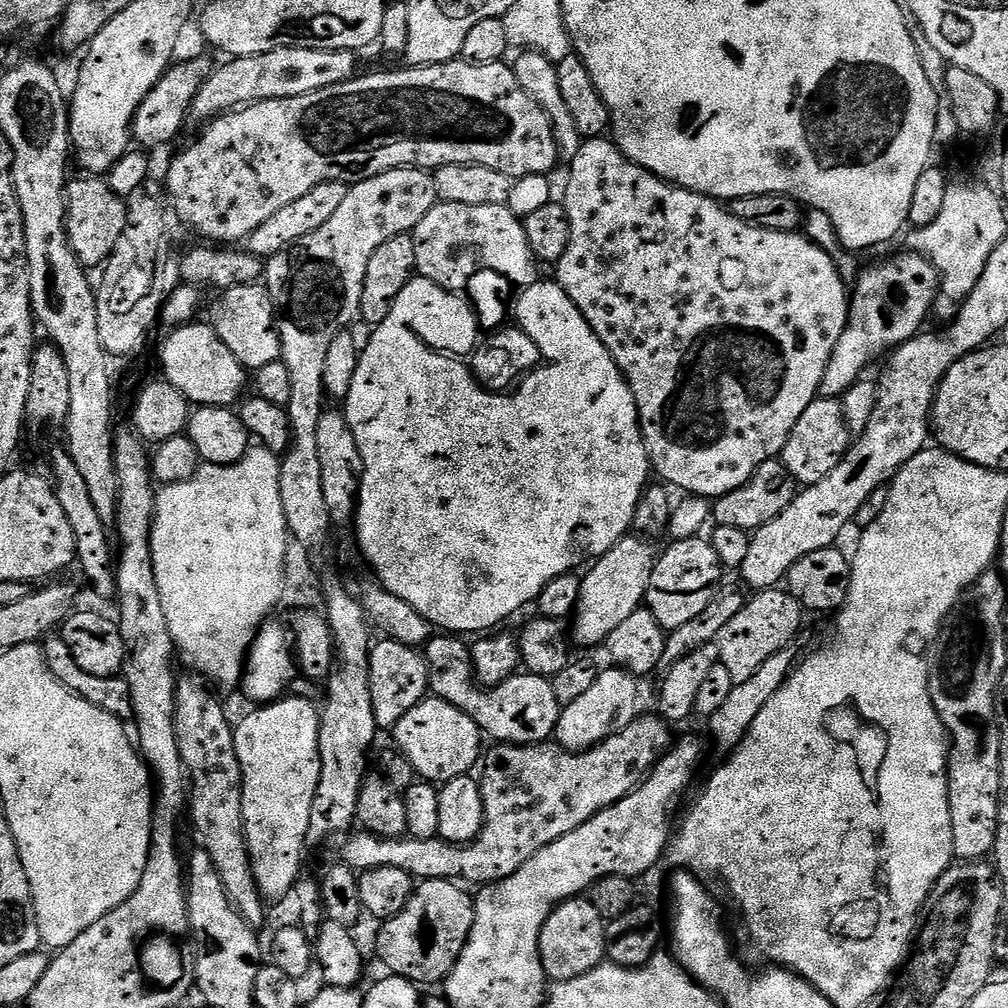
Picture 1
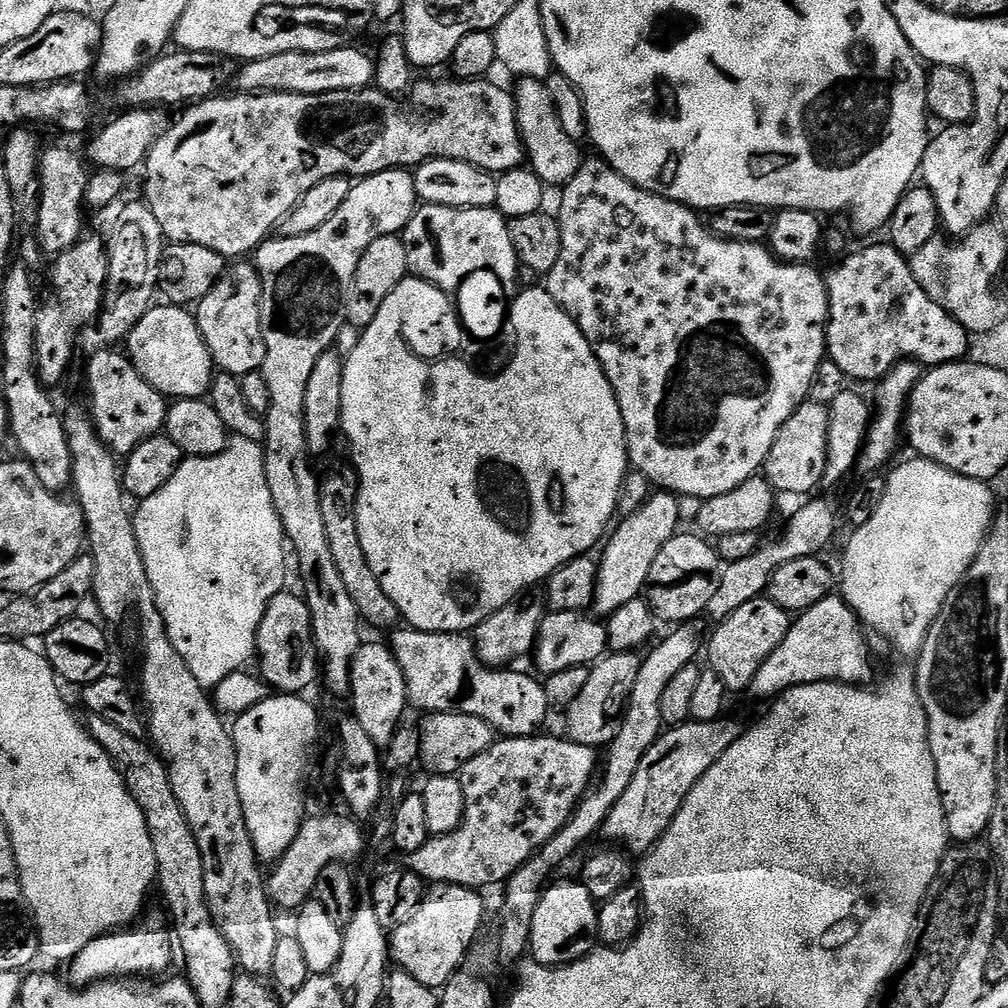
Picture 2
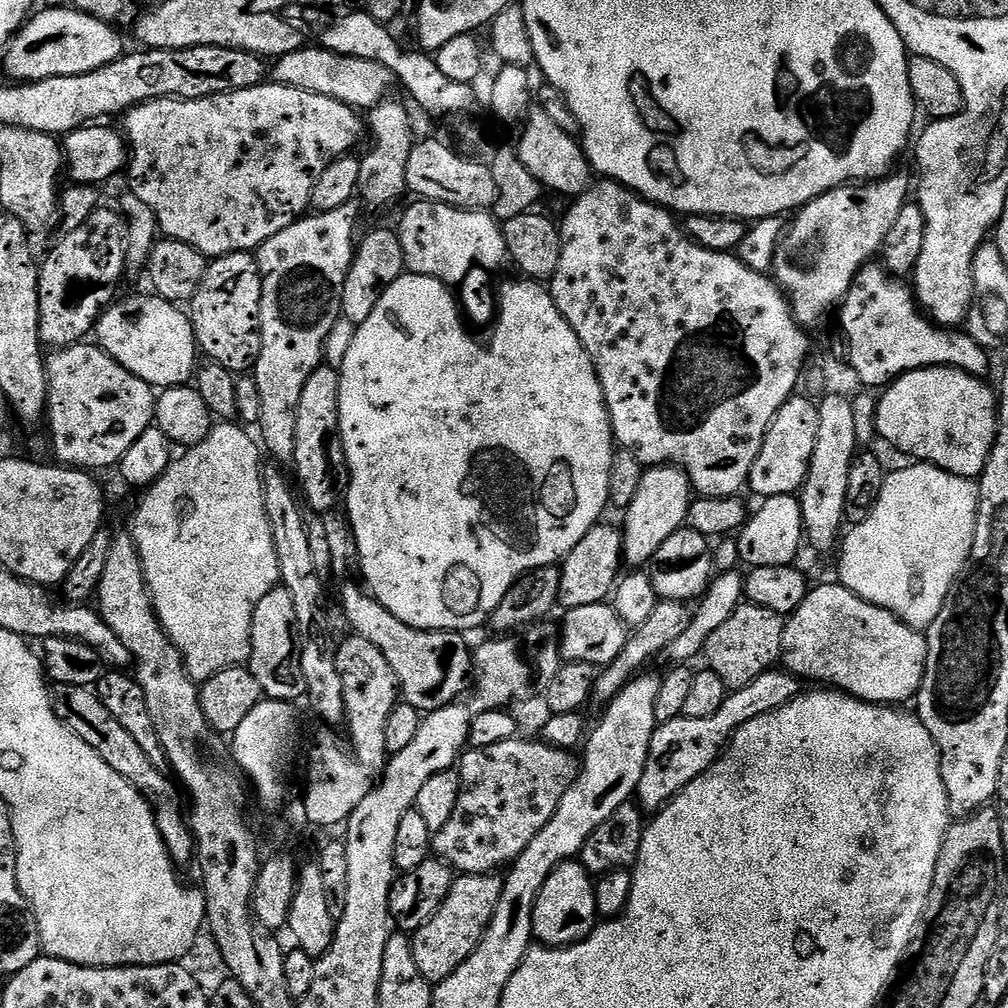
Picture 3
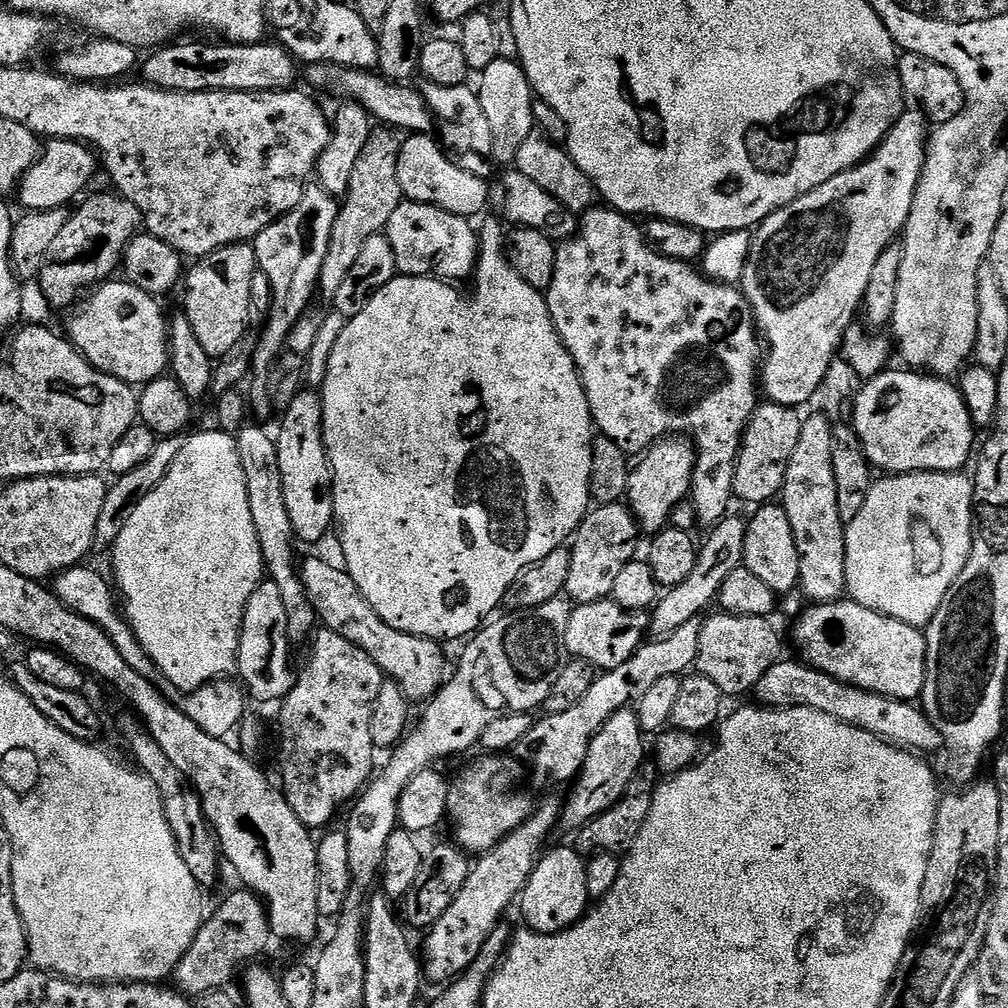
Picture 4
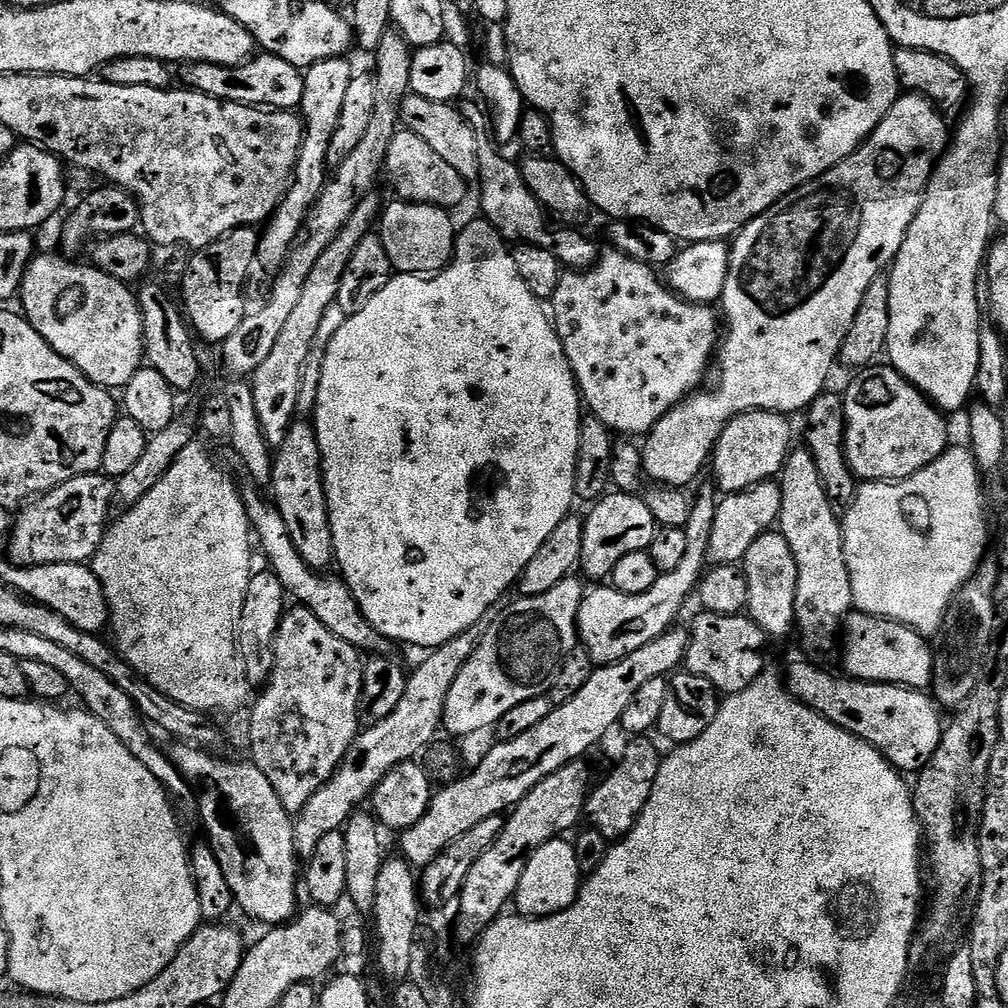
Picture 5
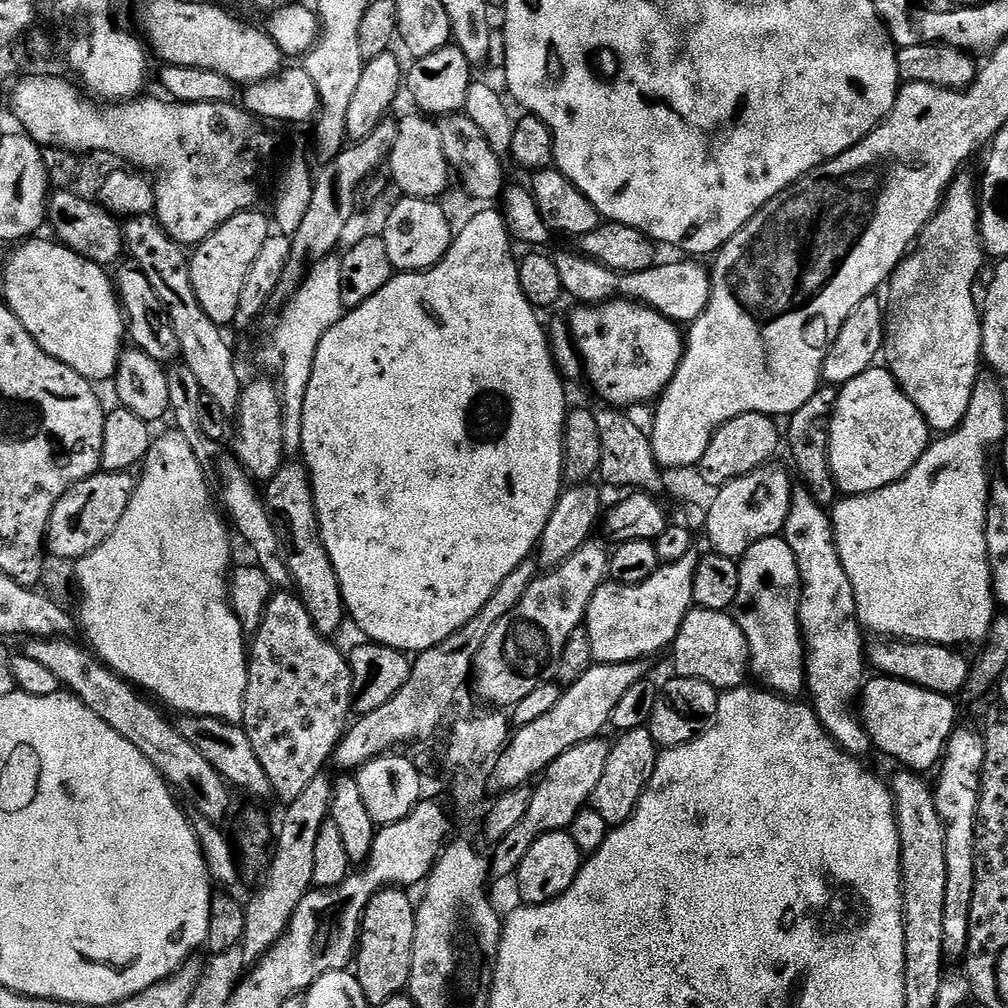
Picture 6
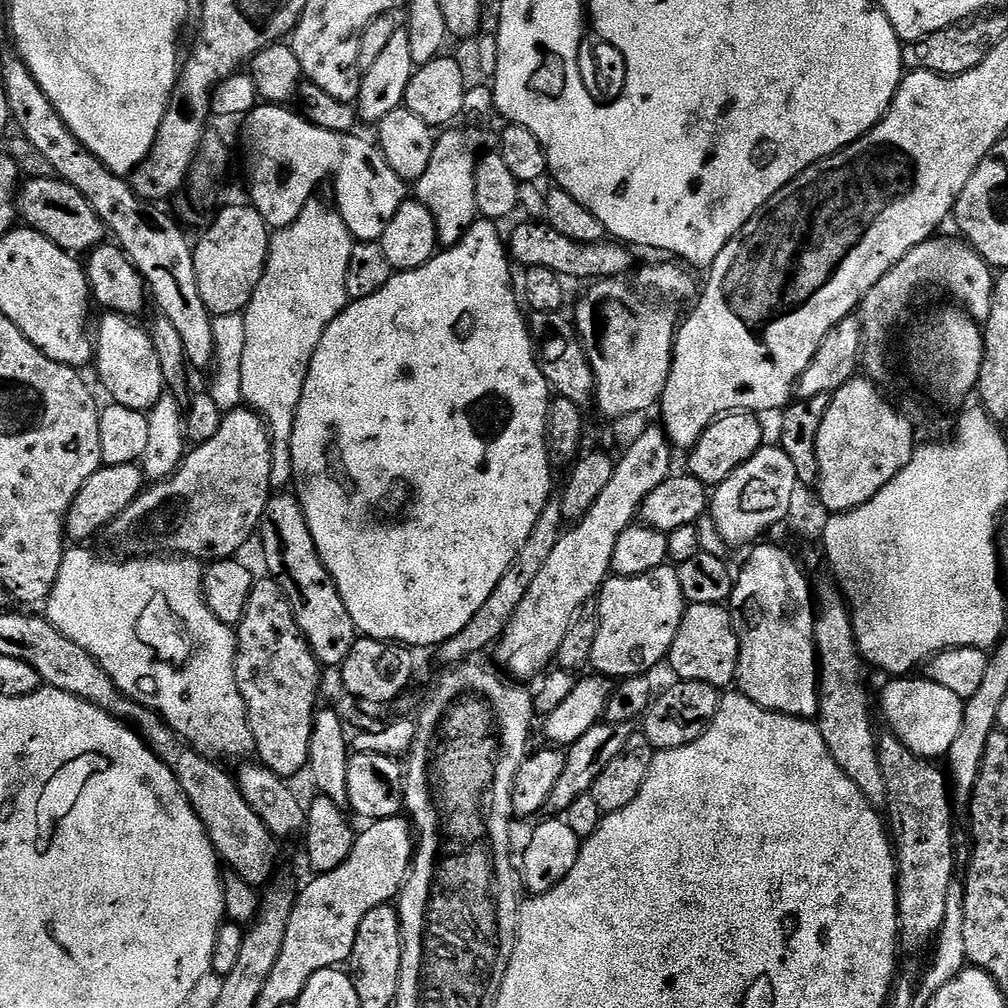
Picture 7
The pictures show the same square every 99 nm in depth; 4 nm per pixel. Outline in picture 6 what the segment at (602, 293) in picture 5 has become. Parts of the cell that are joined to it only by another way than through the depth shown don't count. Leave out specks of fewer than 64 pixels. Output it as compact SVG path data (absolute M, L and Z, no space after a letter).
M609 298L602 304L581 304L573 309L572 317L567 317L566 323L584 361L584 376L604 399L601 401L621 410L631 409L631 404L655 401L674 378L676 367L684 356L686 340L676 321L668 320L658 310L629 298Z

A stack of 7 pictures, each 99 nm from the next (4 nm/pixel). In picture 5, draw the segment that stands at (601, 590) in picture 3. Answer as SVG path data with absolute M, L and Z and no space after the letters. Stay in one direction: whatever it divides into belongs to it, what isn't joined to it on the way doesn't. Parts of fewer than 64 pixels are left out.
M619 490L609 491L591 505L592 513L583 517L582 554L579 571L589 581L604 582L609 579L618 566L618 561L626 554L649 551L656 537L658 525L650 506L646 506L643 495Z

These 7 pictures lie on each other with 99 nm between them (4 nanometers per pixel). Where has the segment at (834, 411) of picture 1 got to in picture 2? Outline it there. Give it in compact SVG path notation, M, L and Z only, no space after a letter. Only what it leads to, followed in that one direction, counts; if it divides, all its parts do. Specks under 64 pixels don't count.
M815 398L805 400L798 406L798 410L794 410L794 414L790 414L786 426L778 430L778 438L774 438L774 446L770 446L770 454L762 469L763 475L777 493L789 492L792 496L807 497L812 494L807 492L824 484L829 430L828 404L819 404Z

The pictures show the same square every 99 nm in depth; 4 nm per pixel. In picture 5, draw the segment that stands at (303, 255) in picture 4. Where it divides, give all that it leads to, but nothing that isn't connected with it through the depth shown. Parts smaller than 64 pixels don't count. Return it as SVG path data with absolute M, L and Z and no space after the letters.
M344 58L323 60L304 72L304 89L302 90L302 102L299 111L304 122L304 145L300 151L300 157L296 163L296 175L284 200L267 221L260 238L258 249L259 259L268 264L280 266L287 261L288 253L293 244L300 239L304 231L304 223L312 204L322 194L324 185L330 175L328 151L330 142L334 138L334 130L338 130L338 118L342 118L342 105L346 98L346 89L354 75L354 69L348 65Z

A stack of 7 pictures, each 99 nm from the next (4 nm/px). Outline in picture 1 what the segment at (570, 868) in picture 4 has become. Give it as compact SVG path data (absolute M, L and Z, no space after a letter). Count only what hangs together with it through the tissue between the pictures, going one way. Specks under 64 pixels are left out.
M577 898L556 905L546 918L540 935L540 957L549 981L559 982L578 978L592 968L597 968L605 959L604 930L606 921L594 910L591 899Z

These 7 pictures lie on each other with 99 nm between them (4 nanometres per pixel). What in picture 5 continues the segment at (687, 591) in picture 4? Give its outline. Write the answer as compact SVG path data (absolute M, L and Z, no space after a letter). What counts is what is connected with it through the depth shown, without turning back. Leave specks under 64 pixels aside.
M764 481L747 492L725 495L717 503L715 520L711 524L710 541L705 552L707 561L714 566L741 563L753 542L779 521L780 510L781 490L779 483L773 481Z

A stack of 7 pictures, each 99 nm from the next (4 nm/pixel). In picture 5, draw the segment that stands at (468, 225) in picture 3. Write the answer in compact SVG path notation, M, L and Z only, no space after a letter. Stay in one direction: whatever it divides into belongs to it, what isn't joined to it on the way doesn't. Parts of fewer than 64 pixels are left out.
M395 202L396 204L392 204L388 209L384 212L384 232L382 231L382 239L384 245L388 250L388 256L392 259L392 267L395 269L397 273L400 274L439 274L444 271L445 268L448 267L449 264L452 263L454 259L454 253L456 250L456 238L458 235L457 225L452 225L452 220L447 211L442 208L436 207L435 204L414 204L411 202Z

